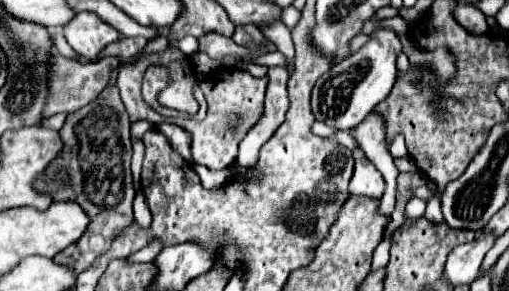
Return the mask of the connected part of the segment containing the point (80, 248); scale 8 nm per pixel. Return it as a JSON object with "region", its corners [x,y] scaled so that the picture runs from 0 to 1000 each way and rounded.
{"region":[[[224,292],[208,299],[185,354],[173,354],[169,368],[134,395],[118,464],[122,464],[126,519],[79,601],[79,615],[71,622],[71,643],[75,649],[94,643],[90,595],[130,588],[134,636],[110,629],[106,656],[98,656],[102,677],[110,691],[138,684],[153,698],[181,746],[181,766],[173,773],[161,821],[138,842],[134,856],[126,856],[118,876],[110,876],[110,904],[126,904],[141,918],[149,938],[157,938],[173,924],[193,876],[212,863],[220,821],[263,759],[259,746],[263,643],[259,643],[259,588],[255,588],[255,546],[259,546],[255,409],[232,326],[232,299]]]}

